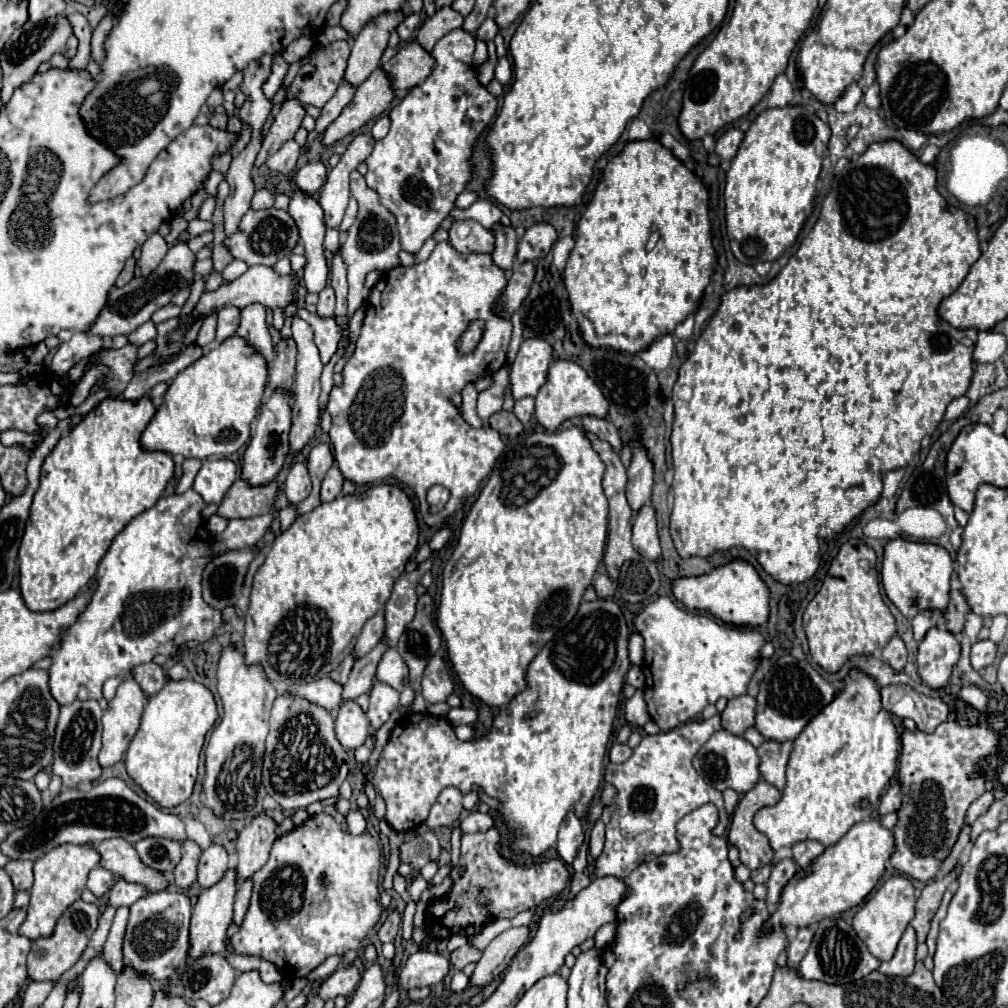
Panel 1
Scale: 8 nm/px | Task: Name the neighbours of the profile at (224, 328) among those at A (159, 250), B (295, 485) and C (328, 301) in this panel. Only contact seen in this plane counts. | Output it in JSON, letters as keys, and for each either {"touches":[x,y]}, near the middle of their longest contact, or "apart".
{"A":"apart","B":"apart","C":"apart"}

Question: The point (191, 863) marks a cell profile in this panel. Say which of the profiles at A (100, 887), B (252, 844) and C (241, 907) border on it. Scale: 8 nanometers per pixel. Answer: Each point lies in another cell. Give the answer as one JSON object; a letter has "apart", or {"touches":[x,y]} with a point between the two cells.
{"A":"apart","B":"apart","C":"apart"}

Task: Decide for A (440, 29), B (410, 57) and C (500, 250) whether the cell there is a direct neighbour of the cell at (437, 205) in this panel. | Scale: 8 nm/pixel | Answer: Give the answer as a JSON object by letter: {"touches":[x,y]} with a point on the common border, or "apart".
{"A":{"touches":[442,37]},"B":{"touches":[428,74]},"C":"apart"}

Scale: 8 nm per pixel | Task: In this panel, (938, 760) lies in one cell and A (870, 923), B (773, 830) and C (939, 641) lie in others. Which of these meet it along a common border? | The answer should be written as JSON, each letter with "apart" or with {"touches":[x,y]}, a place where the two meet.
{"A":{"touches":[907,876]},"B":{"touches":[898,756]},"C":"apart"}

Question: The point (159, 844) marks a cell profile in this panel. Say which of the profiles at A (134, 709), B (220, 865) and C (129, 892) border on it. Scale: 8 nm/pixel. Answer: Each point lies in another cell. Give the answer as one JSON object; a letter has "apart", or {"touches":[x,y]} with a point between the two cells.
{"A":"apart","B":"apart","C":"apart"}

